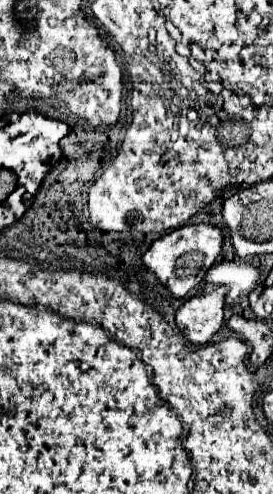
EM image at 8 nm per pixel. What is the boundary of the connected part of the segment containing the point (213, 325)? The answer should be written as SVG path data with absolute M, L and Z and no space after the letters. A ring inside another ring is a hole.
M218 287L208 295L190 297L176 311L176 327L192 345L206 345L222 327L226 287Z

